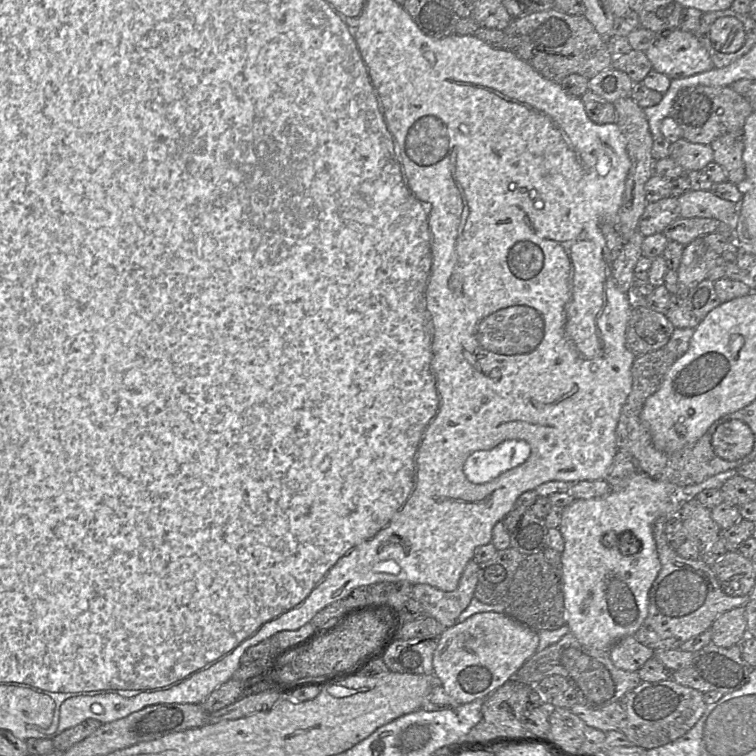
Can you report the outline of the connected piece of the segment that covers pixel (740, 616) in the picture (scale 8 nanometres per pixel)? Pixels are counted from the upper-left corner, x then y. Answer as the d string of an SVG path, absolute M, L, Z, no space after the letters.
M744 606L735 607L719 615L711 627L711 643L720 647L739 645L747 636L747 619Z

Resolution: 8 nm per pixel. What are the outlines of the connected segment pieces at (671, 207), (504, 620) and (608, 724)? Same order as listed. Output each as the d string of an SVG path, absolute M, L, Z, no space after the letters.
M667 197L648 203L639 220L638 231L644 236L662 233L663 230L680 217L676 197Z
M480 612L446 628L433 655L434 674L459 704L488 696L506 683L536 652L538 633L503 613Z
M623 699L598 709L576 704L570 708L570 711L578 716L586 726L601 730L604 733L619 731L626 718Z

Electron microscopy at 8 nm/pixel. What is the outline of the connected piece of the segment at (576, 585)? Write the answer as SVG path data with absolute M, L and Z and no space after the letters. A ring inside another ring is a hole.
M637 471L625 484L612 489L604 496L575 499L570 505L564 507L558 529L564 539L561 563L566 625L581 644L601 651L610 651L622 638L634 635L645 620L648 613L649 590L661 569L653 525L660 516L668 520L678 516L680 506L678 505L678 493L675 491L679 487ZM609 532L618 535L619 543L622 533L631 532L640 542L640 549L632 555L625 554L623 548L630 550L627 540L623 546L621 544L605 546L603 538Z

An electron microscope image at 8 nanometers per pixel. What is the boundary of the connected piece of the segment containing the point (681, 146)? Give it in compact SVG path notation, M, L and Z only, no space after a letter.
M683 138L669 147L671 157L686 172L703 170L713 162L713 150L710 145L691 143Z

